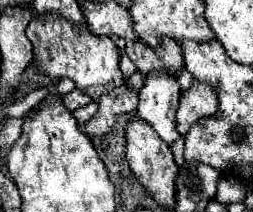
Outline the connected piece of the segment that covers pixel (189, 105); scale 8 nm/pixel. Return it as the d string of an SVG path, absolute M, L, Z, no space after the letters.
M193 81L193 87L181 95L177 109L177 131L185 135L193 123L201 117L213 115L217 111L217 95L213 95L209 85Z

